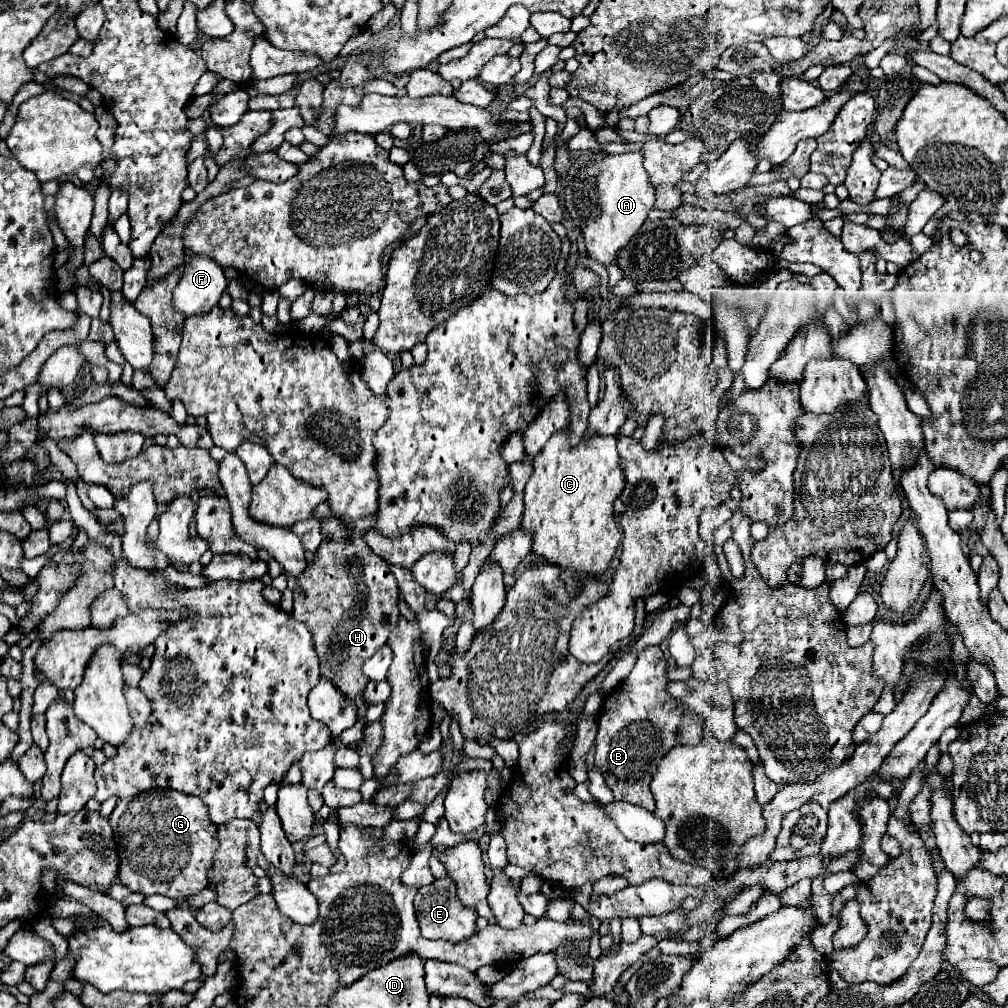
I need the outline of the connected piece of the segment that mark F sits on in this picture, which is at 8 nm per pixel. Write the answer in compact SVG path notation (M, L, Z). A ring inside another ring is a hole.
M207 255L185 257L171 305L183 317L209 313L219 303L227 281L223 269Z

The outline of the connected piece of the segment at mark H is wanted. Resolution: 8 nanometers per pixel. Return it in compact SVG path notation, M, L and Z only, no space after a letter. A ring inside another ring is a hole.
M339 517L321 519L321 535L323 541L315 553L315 561L297 577L293 617L303 621L313 635L321 661L321 675L331 679L331 683L357 703L361 717L367 707L361 699L367 685L361 667L365 659L383 647L397 625L397 581L391 575L387 561L371 553L363 533L349 531Z

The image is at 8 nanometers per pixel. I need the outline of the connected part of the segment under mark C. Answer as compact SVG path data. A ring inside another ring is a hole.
M569 425L561 431L555 431L547 445L533 457L533 475L525 487L525 507L521 525L535 535L533 551L545 561L557 563L563 569L563 581L567 581L569 593L577 593L577 579L585 575L601 575L617 551L621 533L613 515L613 503L623 491L625 477L619 465L615 435L585 435L579 445L569 445L569 433Z

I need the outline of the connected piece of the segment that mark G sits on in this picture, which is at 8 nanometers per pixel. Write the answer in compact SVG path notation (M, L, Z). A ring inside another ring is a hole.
M151 789L135 797L119 799L109 819L119 847L119 883L143 895L161 893L171 899L191 897L193 893L207 887L207 869L211 867L213 853L217 851L219 841L215 833L217 825L209 821L207 809L199 797L185 795L173 789Z

